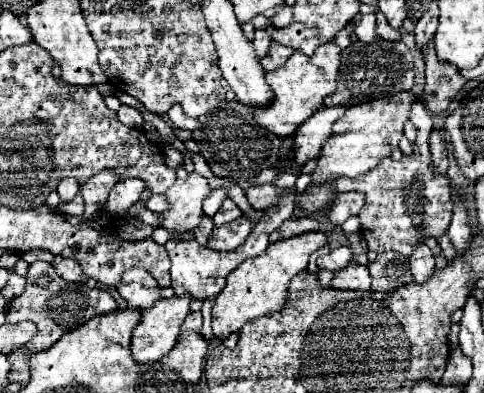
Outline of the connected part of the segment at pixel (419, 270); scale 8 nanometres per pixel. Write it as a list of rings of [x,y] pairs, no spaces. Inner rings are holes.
[[[423,244],[423,246],[417,246],[417,252],[413,252],[409,256],[409,264],[411,264],[411,272],[413,272],[413,278],[417,282],[425,282],[433,270],[435,270],[435,260],[433,260],[433,252]]]

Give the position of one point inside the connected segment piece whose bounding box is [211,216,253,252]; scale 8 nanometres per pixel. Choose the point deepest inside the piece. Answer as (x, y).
(231, 235)

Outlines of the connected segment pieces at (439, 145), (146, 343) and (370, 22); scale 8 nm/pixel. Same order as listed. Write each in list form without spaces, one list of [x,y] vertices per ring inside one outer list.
[[[433,130],[431,138],[429,138],[429,146],[431,146],[431,154],[433,154],[433,162],[437,166],[437,172],[439,174],[445,174],[447,168],[449,168],[449,162],[447,162],[447,142],[441,138],[439,130]]]
[[[173,296],[173,298],[157,300],[151,308],[141,310],[141,320],[135,326],[131,336],[131,356],[135,362],[139,364],[155,362],[177,344],[177,334],[181,332],[181,324],[189,314],[189,302],[191,302],[191,296]]]
[[[357,14],[357,18],[353,20],[355,26],[355,34],[359,36],[359,40],[367,40],[367,42],[375,42],[375,14]]]

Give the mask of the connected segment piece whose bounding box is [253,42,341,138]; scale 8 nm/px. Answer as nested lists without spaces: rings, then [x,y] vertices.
[[[327,42],[325,46],[317,48],[313,56],[293,52],[293,56],[287,60],[283,68],[277,68],[265,74],[267,84],[275,92],[275,100],[273,100],[273,106],[253,110],[259,124],[281,138],[293,134],[297,126],[301,126],[301,122],[305,122],[309,114],[315,114],[321,108],[323,100],[335,92],[339,66],[341,66],[341,48],[335,42]]]

